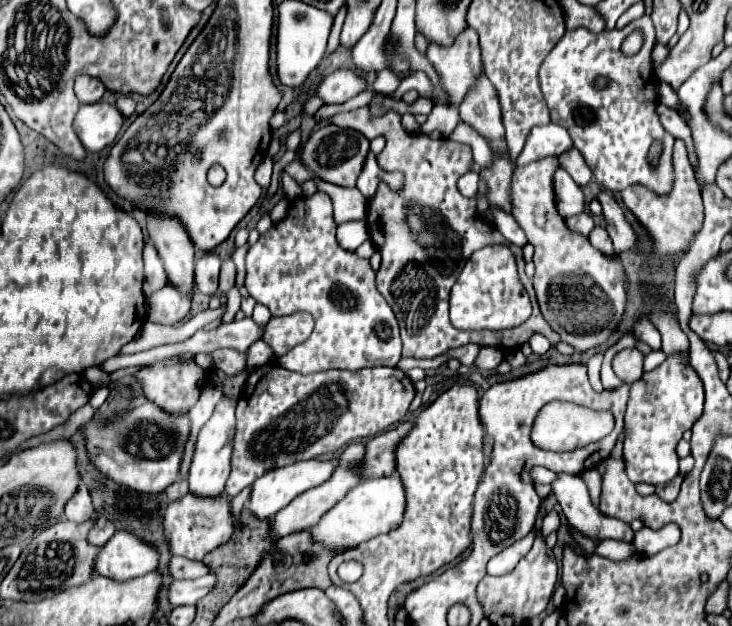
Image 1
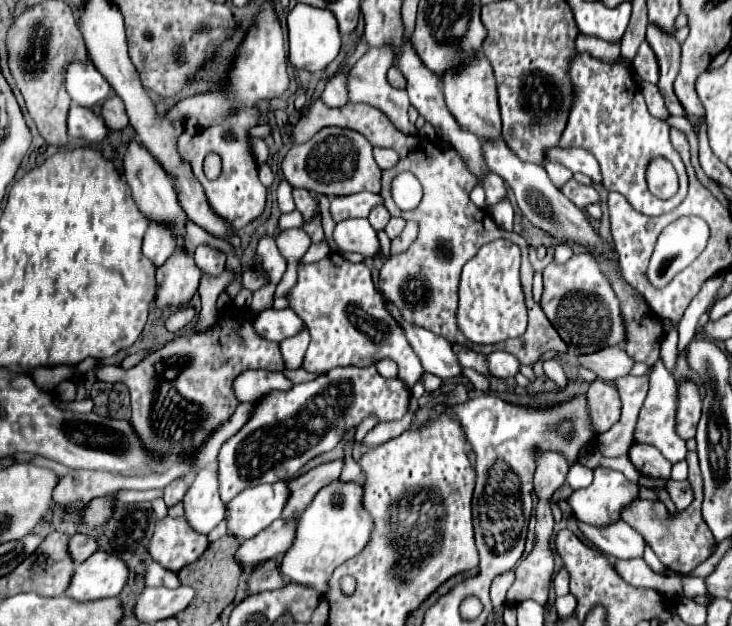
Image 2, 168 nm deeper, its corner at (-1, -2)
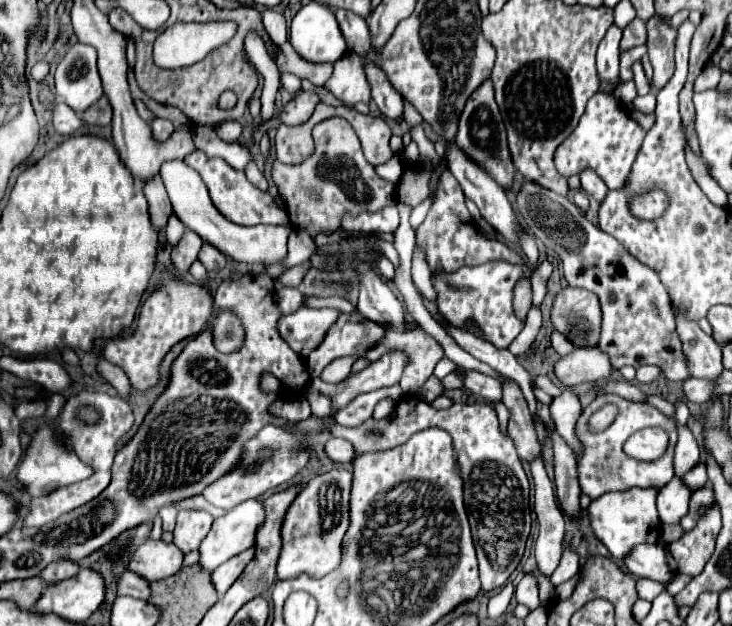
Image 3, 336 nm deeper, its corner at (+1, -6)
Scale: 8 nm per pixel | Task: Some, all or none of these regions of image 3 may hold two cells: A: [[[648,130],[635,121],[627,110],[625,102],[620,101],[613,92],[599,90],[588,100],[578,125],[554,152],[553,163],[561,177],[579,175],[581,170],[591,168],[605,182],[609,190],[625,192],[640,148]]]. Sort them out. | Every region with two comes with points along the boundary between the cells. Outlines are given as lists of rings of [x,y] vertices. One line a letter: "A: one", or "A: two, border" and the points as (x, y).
A: one

